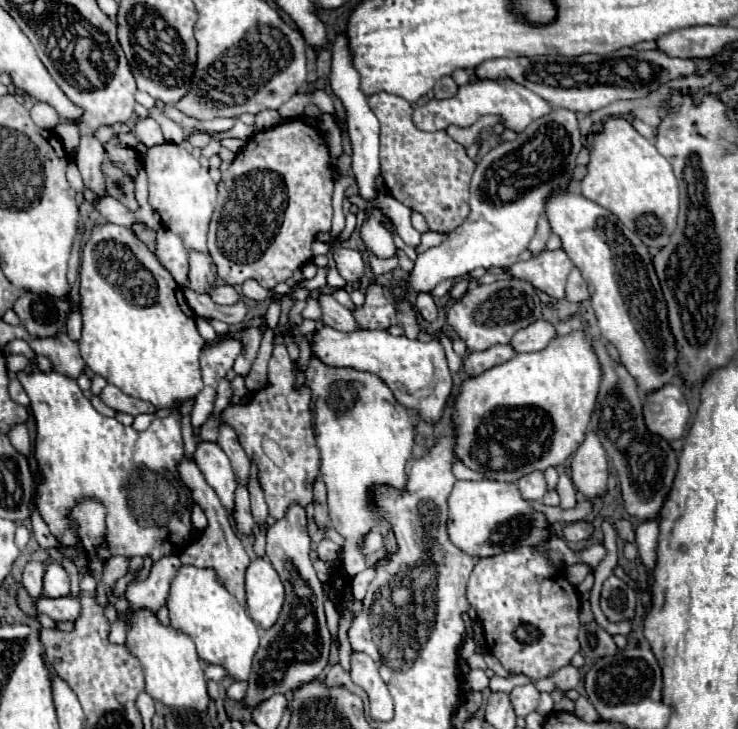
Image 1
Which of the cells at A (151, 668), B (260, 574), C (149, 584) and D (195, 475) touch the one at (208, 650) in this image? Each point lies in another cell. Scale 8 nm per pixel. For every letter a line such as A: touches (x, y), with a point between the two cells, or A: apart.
A: touches (190, 639)
B: touches (252, 619)
C: touches (170, 584)
D: touches (219, 580)

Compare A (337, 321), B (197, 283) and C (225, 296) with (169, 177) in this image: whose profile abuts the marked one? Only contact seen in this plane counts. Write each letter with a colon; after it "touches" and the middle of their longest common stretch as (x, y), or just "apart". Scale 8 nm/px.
A: apart
B: touches (198, 250)
C: apart

